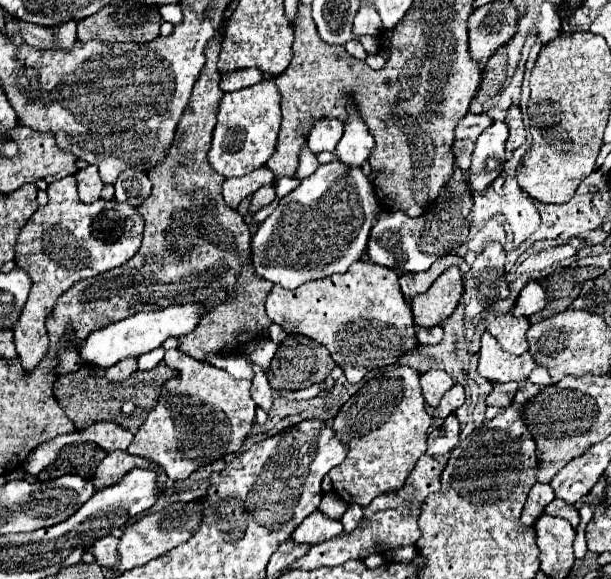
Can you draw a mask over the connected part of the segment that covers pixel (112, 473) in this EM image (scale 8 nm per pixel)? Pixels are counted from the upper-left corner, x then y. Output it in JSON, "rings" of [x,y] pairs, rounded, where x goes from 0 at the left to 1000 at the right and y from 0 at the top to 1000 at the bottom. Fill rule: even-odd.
{"rings":[[[188,777],[188,781],[178,781],[172,788],[172,794],[162,798],[159,812],[155,812],[155,822],[152,822],[152,839],[155,846],[169,846],[175,839],[185,839],[188,832],[195,832],[208,815],[214,815],[218,808],[237,808],[237,812],[250,812],[257,819],[257,839],[264,846],[270,846],[273,839],[273,822],[270,815],[264,812],[260,801],[254,801],[250,794],[237,794],[237,791],[227,791],[227,788],[214,788],[211,781],[198,781],[198,777]]]}

